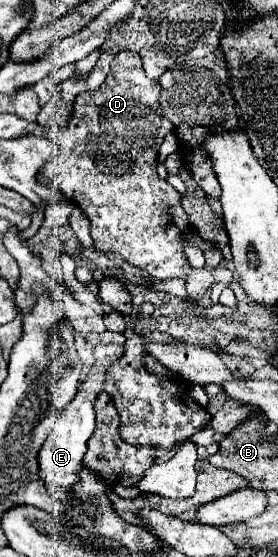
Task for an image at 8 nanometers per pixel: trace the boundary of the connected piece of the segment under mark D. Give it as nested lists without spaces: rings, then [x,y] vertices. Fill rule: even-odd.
[[[124,51],[114,57],[106,81],[98,89],[86,91],[74,101],[74,117],[68,129],[60,133],[54,143],[54,147],[60,149],[60,163],[64,165],[64,173],[60,173],[60,193],[80,207],[90,219],[90,237],[94,239],[94,245],[102,251],[118,253],[124,261],[148,271],[150,275],[170,279],[192,273],[184,255],[186,241],[194,243],[202,251],[216,249],[214,243],[202,241],[198,235],[190,233],[188,215],[180,205],[180,193],[156,173],[160,143],[172,129],[174,125],[160,109],[160,85],[146,77],[138,53]]]

